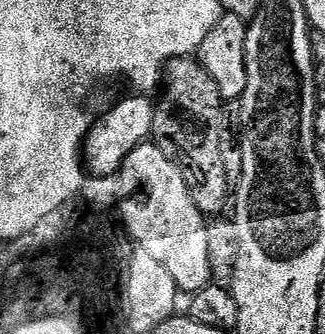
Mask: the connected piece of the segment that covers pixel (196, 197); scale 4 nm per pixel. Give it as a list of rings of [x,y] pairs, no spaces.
[[[194,56],[178,57],[167,64],[162,89],[163,102],[155,105],[151,137],[159,150],[183,170],[194,203],[204,216],[211,217],[229,205],[227,165],[223,162],[223,96]]]

